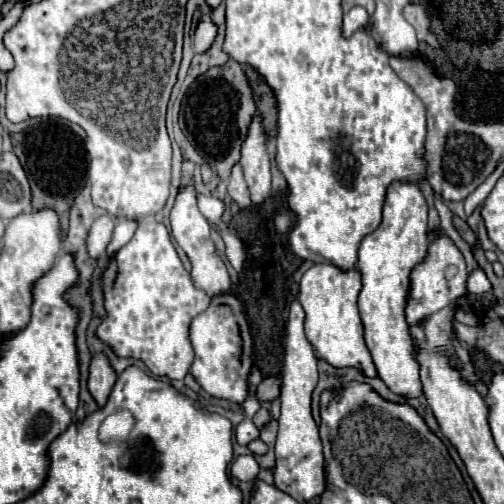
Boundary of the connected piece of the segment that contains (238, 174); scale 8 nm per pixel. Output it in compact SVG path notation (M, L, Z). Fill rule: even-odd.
M235 164L235 166L233 166L233 172L231 172L231 178L229 178L227 190L229 190L231 198L233 198L241 208L249 208L249 206L251 206L249 188L247 188L247 184L245 184L245 178L243 178L243 172L241 172L241 164Z

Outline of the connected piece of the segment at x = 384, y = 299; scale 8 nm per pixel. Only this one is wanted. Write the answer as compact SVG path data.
M401 180L389 184L385 204L383 204L383 220L375 232L367 234L361 240L361 246L359 246L357 270L361 272L361 278L363 278L363 290L359 294L359 312L361 312L361 320L363 320L363 328L365 328L365 342L373 356L377 374L383 378L383 382L395 394L403 394L403 396L411 396L411 398L421 394L421 380L419 380L419 364L411 356L413 340L409 336L407 322L405 322L405 302L407 302L407 294L409 294L411 268L425 258L427 244L429 244L429 240L427 240L427 202L425 202L425 196L423 196L419 184L417 182L401 182Z

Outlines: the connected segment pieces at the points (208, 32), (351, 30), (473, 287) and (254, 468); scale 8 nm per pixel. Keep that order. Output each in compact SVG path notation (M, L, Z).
M201 18L197 30L195 30L195 38L193 38L193 48L197 54L203 54L207 52L213 42L217 38L217 26L209 20L209 18Z
M361 6L351 8L351 10L343 16L343 36L345 36L345 38L353 36L359 28L365 26L365 20L369 20L369 14L365 12L365 8L361 8Z
M475 270L469 278L467 278L467 292L477 296L477 294L485 294L485 292L491 292L491 282L487 280L485 272L483 270Z
M239 456L233 464L231 464L231 476L245 482L245 480L255 480L259 472L259 464L255 462L253 456Z

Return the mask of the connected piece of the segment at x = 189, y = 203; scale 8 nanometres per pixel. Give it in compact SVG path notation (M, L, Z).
M195 184L181 186L171 210L171 234L177 240L177 244L185 250L185 254L191 260L191 280L195 288L203 290L209 296L219 296L219 294L231 291L231 278L223 260L217 254L217 246L211 240L211 228L209 222L203 218L203 214L197 208L197 190Z

